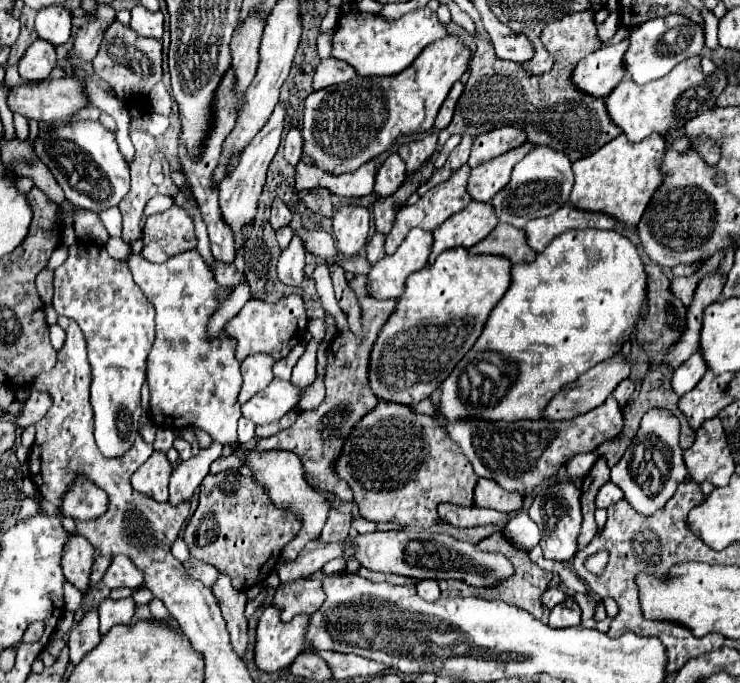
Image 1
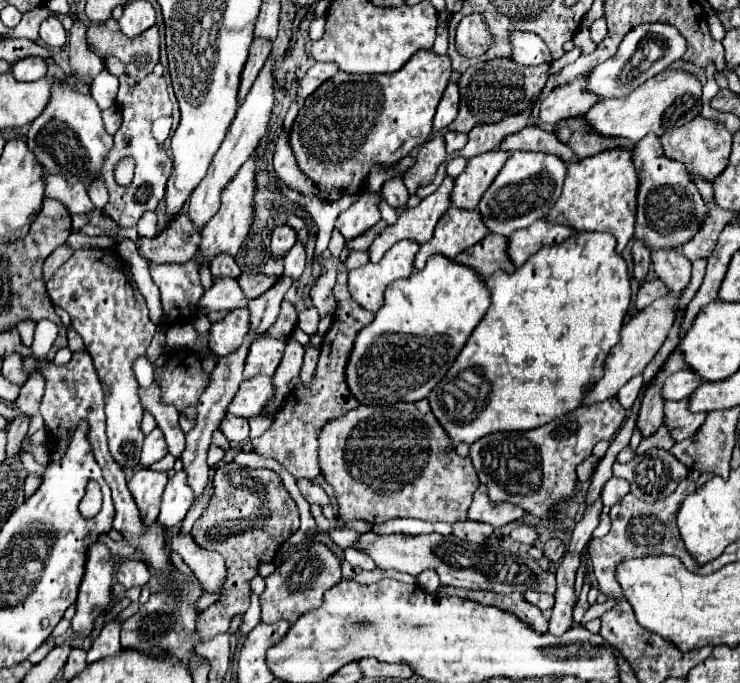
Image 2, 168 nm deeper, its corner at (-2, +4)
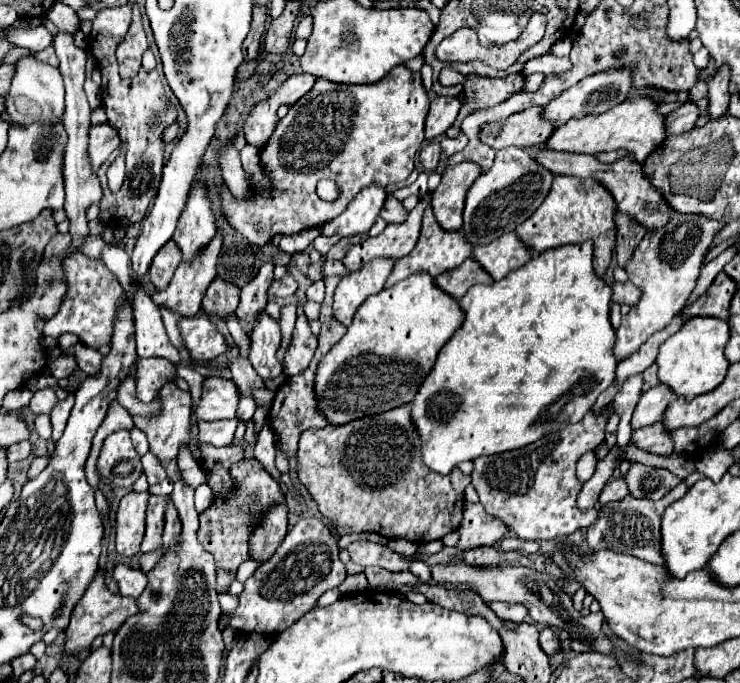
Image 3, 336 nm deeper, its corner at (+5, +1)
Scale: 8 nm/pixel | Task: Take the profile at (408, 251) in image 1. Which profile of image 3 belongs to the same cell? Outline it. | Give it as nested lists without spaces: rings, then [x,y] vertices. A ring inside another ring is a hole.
[[[374,259],[362,269],[344,275],[334,291],[332,317],[348,327],[352,323],[356,309],[366,301],[366,297],[382,291],[384,281],[388,279],[388,273],[392,271],[392,265],[394,261]]]

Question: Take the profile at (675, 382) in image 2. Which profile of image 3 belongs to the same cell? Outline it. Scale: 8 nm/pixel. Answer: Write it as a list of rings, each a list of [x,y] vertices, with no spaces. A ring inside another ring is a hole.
[[[658,385],[658,387],[652,387],[650,391],[646,391],[640,397],[636,411],[632,415],[632,421],[630,421],[632,429],[640,429],[640,427],[660,421],[664,415],[664,409],[668,407],[668,403],[672,399],[674,399],[672,393],[668,393],[668,389],[664,389],[664,385]]]

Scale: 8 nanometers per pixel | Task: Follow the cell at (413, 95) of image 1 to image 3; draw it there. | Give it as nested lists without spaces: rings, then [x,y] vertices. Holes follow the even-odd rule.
[[[400,65],[372,85],[336,85],[332,81],[318,79],[314,87],[290,107],[288,115],[278,121],[276,131],[260,151],[260,165],[270,177],[272,187],[254,189],[244,201],[236,201],[226,185],[220,187],[218,195],[222,199],[222,215],[230,227],[244,235],[252,245],[264,247],[274,235],[292,235],[304,229],[322,227],[340,215],[360,189],[372,183],[390,185],[404,181],[414,171],[414,157],[424,141],[424,119],[430,107],[420,75],[412,75],[412,81],[410,75],[410,69]],[[322,177],[334,179],[340,185],[342,193],[338,201],[328,203],[316,195],[316,183]]]

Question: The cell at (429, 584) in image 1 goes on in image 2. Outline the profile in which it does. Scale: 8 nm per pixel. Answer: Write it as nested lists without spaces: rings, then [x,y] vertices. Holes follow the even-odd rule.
[[[425,570],[423,574],[419,574],[417,576],[417,584],[421,586],[421,590],[425,590],[425,592],[435,592],[439,586],[441,586],[441,582],[439,582],[439,576],[435,574],[435,570]]]

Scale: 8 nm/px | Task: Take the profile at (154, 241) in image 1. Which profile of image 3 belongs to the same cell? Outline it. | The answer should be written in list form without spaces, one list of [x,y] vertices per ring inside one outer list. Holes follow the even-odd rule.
[[[171,239],[158,251],[149,268],[150,281],[156,287],[156,291],[162,291],[166,285],[169,285],[181,261],[182,254]]]

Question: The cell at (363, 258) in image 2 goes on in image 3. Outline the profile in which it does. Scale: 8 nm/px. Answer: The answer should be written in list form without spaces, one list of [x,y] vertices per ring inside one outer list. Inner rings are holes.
[[[324,261],[322,263],[322,277],[332,277],[332,275],[344,275],[344,265],[342,261]]]

